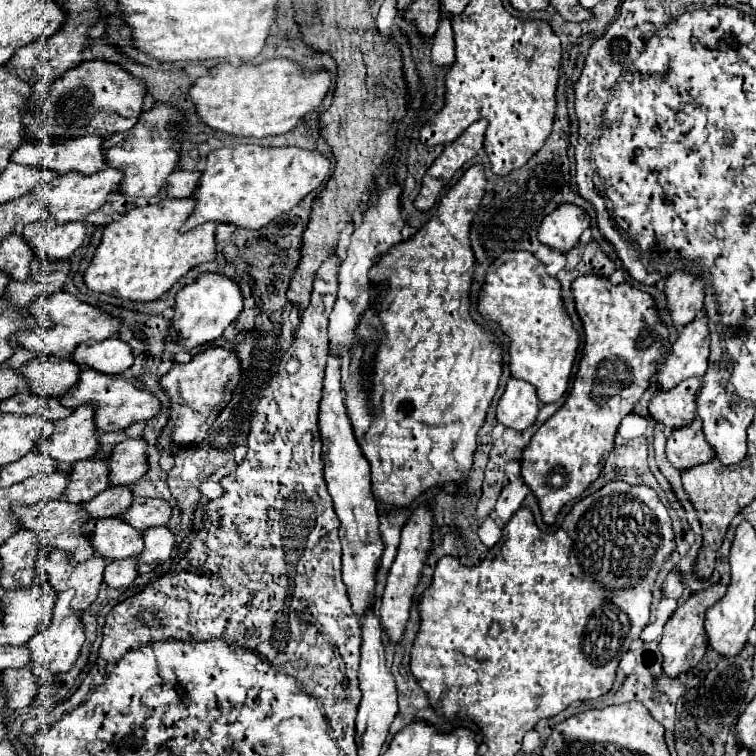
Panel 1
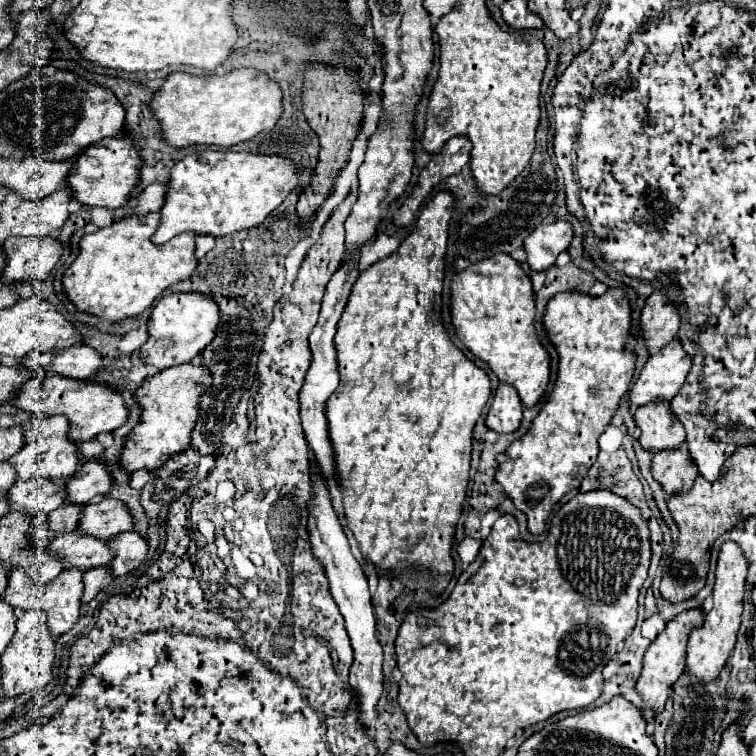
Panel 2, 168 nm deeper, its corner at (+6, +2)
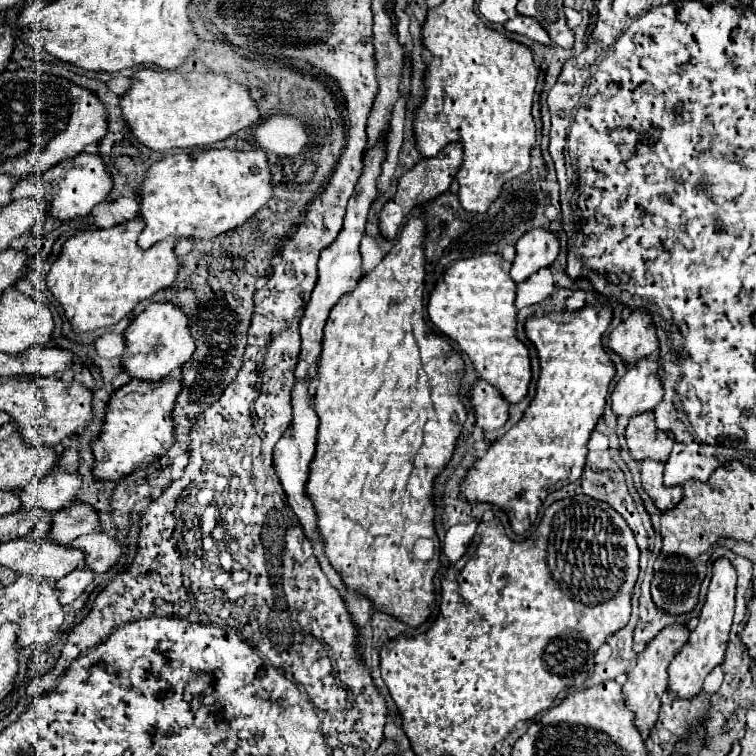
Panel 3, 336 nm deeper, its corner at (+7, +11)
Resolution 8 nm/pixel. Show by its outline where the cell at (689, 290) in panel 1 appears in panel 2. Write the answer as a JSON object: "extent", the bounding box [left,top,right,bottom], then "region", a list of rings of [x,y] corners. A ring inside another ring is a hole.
{"extent":[640,291,680,353],"region":[[[654,291],[642,309],[640,315],[640,333],[646,341],[648,353],[656,353],[666,347],[680,327],[680,315],[676,307],[668,301],[666,295]]]}

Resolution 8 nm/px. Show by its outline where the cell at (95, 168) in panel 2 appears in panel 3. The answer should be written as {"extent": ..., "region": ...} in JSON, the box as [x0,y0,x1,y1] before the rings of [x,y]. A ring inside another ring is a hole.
{"extent":[13,152,113,220],"region":[[[81,152],[71,160],[63,160],[61,164],[55,164],[53,168],[49,168],[49,172],[41,176],[19,180],[17,188],[13,190],[13,200],[29,198],[29,196],[41,198],[49,202],[51,216],[61,220],[73,220],[73,218],[87,216],[93,210],[93,206],[101,204],[111,194],[111,190],[113,190],[113,176],[107,170],[103,156]]]}

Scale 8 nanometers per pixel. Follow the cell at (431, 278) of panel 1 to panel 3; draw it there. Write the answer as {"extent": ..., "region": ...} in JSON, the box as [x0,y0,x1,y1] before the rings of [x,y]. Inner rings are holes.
{"extent":[307,218,467,626],"region":[[[411,218],[397,244],[391,248],[391,252],[369,272],[365,274],[357,286],[341,296],[337,306],[331,310],[325,336],[323,336],[323,352],[319,358],[319,372],[317,372],[317,388],[315,388],[315,412],[319,416],[319,436],[317,436],[317,456],[311,464],[309,484],[307,492],[315,504],[317,516],[319,516],[319,528],[321,536],[325,540],[325,556],[331,562],[331,566],[341,574],[341,580],[345,586],[355,588],[363,592],[375,608],[385,610],[387,614],[397,616],[399,620],[407,622],[409,626],[419,626],[427,620],[431,612],[431,604],[435,602],[435,584],[433,578],[441,566],[441,552],[433,552],[429,560],[423,560],[419,552],[415,552],[415,544],[421,538],[433,540],[435,546],[439,546],[439,538],[435,532],[435,504],[433,504],[433,484],[437,476],[447,468],[447,464],[453,458],[457,440],[461,436],[463,424],[467,420],[467,410],[459,398],[461,380],[465,374],[465,362],[457,350],[449,344],[447,338],[441,334],[431,332],[427,320],[425,320],[425,304],[423,304],[423,292],[425,292],[425,240],[427,240],[427,224],[423,218]]]}

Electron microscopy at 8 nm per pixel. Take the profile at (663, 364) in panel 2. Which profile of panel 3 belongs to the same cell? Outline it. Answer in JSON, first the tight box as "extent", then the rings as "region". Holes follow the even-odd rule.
{"extent":[611,356,665,416],"region":[[[659,356],[641,358],[611,392],[611,408],[615,416],[635,416],[653,410],[663,400],[663,394],[665,388],[659,376]]]}

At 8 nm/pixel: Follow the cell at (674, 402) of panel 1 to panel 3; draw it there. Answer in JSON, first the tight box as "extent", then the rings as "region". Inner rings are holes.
{"extent":[625,412,675,462],"region":[[[643,412],[639,416],[631,416],[627,430],[625,430],[625,438],[627,438],[627,446],[631,450],[631,456],[635,460],[657,458],[657,460],[665,462],[675,444],[673,432],[665,432],[665,430],[657,428],[653,412]]]}

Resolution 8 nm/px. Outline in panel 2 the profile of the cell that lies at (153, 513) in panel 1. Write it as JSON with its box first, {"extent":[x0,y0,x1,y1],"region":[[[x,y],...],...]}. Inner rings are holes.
{"extent":[76,499,134,539],"region":[[[102,499],[100,503],[84,505],[76,531],[98,539],[108,539],[108,537],[116,537],[118,533],[130,531],[132,527],[134,527],[134,521],[122,501]]]}

